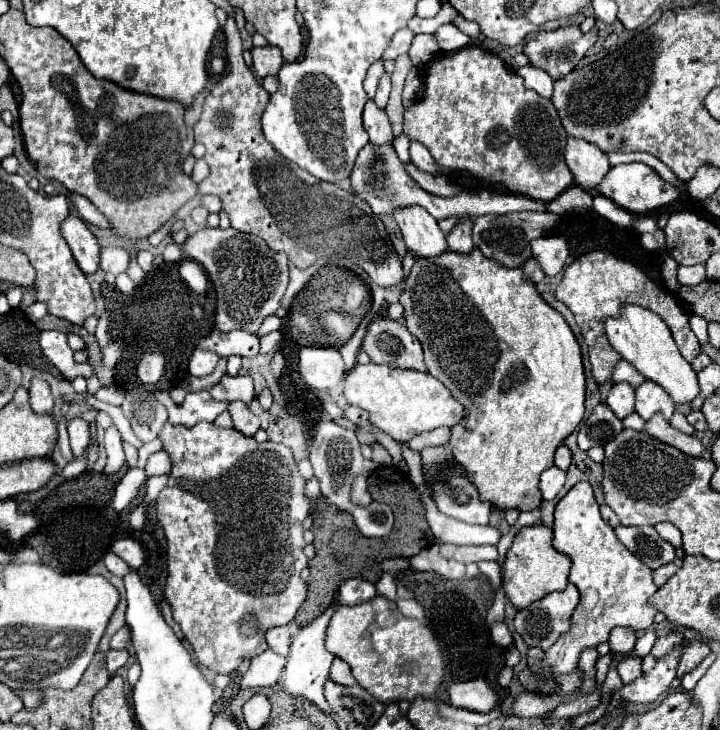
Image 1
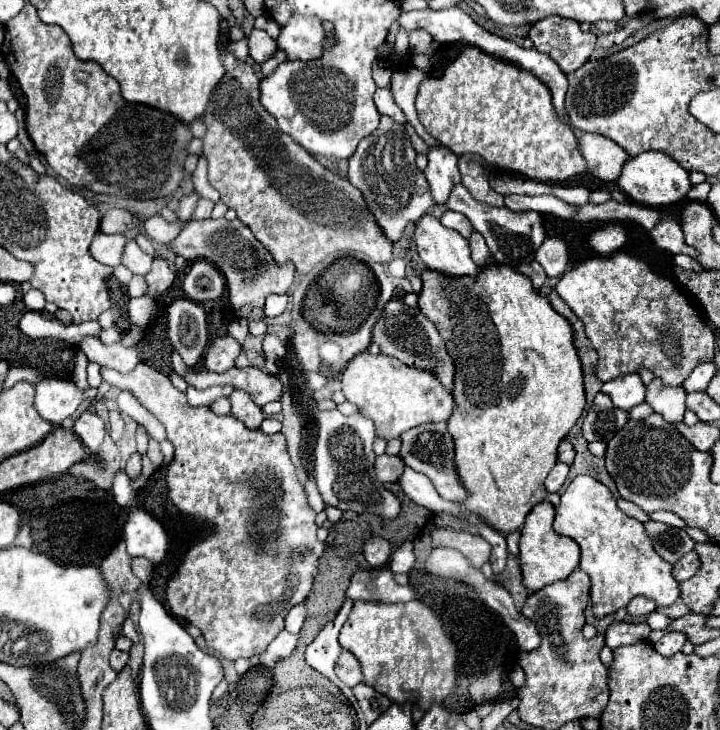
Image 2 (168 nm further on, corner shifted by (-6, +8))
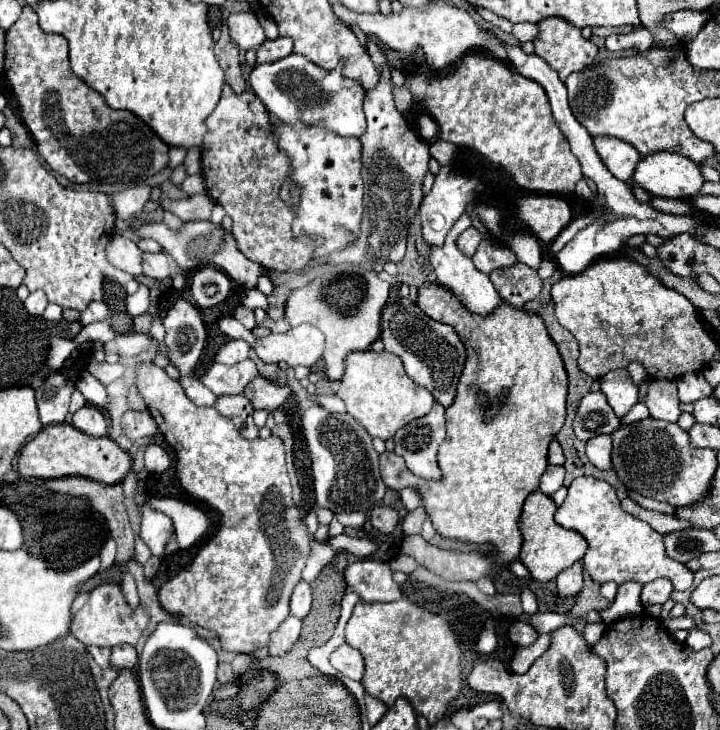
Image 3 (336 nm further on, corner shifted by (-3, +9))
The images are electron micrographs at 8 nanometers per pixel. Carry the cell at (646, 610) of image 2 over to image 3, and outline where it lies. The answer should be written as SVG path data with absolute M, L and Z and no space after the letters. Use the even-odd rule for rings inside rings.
M660 577L660 579L654 579L650 583L644 585L642 589L642 603L644 605L654 605L654 603L664 603L670 599L674 587L672 583L666 579L666 577Z

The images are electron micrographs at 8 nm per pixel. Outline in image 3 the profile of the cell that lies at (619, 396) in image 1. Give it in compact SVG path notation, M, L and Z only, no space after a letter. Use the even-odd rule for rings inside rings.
M626 369L610 371L600 379L602 393L608 397L610 407L614 409L616 417L624 417L632 405L638 403L638 387L632 383Z

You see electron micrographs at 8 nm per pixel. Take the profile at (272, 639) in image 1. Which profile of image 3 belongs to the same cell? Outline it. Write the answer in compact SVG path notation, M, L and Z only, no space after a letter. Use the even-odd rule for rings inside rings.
M302 579L294 587L292 601L290 601L290 613L296 617L306 617L310 611L310 605L312 605L312 589L310 589L310 583Z

